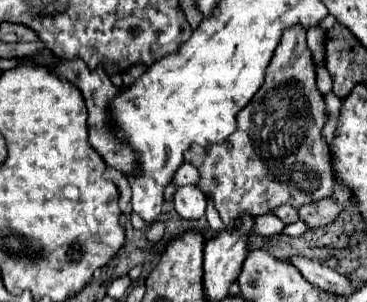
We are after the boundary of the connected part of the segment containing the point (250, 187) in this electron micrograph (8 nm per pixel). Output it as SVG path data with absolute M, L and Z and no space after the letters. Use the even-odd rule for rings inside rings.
M294 26L292 30L284 32L284 38L266 70L264 86L256 92L252 102L248 102L244 110L240 110L236 132L222 144L212 144L208 148L188 148L188 152L184 152L184 160L198 168L200 180L196 182L196 186L214 200L214 208L218 210L226 226L234 222L234 218L238 218L240 214L260 216L282 204L300 208L304 204L332 196L334 190L330 150L322 136L324 122L324 98L316 88L316 70L312 64L312 54L306 46L306 32L300 26Z

